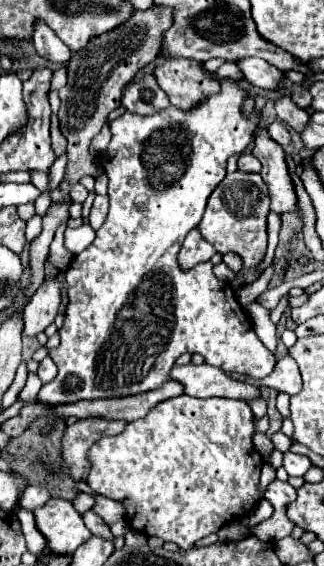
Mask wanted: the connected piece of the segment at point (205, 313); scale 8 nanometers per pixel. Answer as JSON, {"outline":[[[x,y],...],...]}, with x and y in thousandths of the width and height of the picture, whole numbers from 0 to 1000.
{"outline":[[[685,143],[685,164],[654,168],[642,175],[630,175],[611,189],[599,189],[593,196],[556,196],[549,189],[519,189],[500,200],[519,203],[525,221],[519,224],[488,224],[488,200],[463,203],[463,207],[438,207],[438,203],[414,203],[414,200],[383,200],[377,207],[364,207],[358,214],[340,217],[346,228],[346,249],[333,256],[333,263],[321,267],[321,274],[309,274],[309,292],[321,295],[333,316],[340,316],[340,330],[333,330],[333,348],[340,348],[340,376],[321,390],[321,398],[302,405],[296,422],[278,436],[265,436],[247,451],[235,451],[222,458],[222,468],[210,472],[210,542],[204,542],[204,564],[198,574],[185,581],[185,613],[154,620],[154,631],[167,634],[167,641],[179,645],[179,663],[173,670],[160,670],[154,677],[130,680],[111,712],[123,716],[148,716],[148,719],[173,719],[173,716],[210,716],[210,712],[235,712],[247,705],[333,705],[333,701],[395,701],[395,698],[420,698],[420,694],[444,694],[463,687],[494,684],[500,677],[512,677],[525,670],[525,652],[537,648],[537,638],[568,627],[568,624],[617,624],[630,631],[630,638],[642,645],[660,645],[698,659],[747,659],[765,663],[778,670],[815,670],[821,663],[840,659],[852,634],[840,627],[840,620],[796,599],[796,592],[784,588],[772,564],[759,557],[759,549],[747,546],[747,539],[728,532],[728,518],[716,511],[710,500],[679,500],[679,493],[667,493],[667,486],[654,482],[654,465],[611,465],[605,472],[562,479],[556,465],[543,465],[543,451],[556,443],[556,429],[568,426],[568,415],[599,405],[623,380],[630,380],[630,366],[642,359],[642,348],[654,345],[654,337],[667,334],[667,327],[691,316],[698,309],[698,284],[710,274],[741,274],[778,249],[778,231],[790,224],[790,207],[759,207],[747,203],[747,182],[759,171],[784,171],[790,178],[790,193],[802,196],[821,182],[815,171],[765,164],[759,157],[735,154],[716,143]]]}

